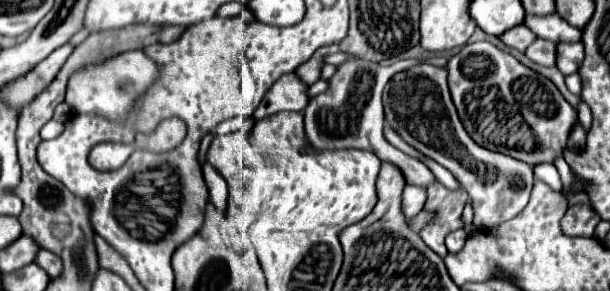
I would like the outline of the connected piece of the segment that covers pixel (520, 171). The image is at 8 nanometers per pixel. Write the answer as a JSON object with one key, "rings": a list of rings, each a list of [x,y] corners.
{"rings":[[[420,62],[390,78],[384,92],[386,122],[414,148],[448,168],[470,196],[474,206],[474,224],[482,230],[494,228],[520,214],[528,204],[534,186],[534,168],[506,154],[490,152],[478,146],[464,130],[452,104],[446,68]]]}

